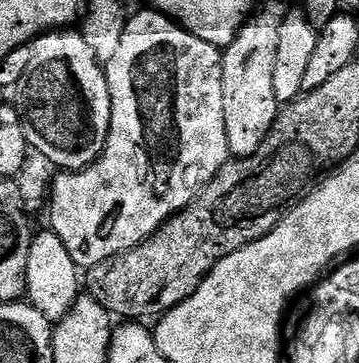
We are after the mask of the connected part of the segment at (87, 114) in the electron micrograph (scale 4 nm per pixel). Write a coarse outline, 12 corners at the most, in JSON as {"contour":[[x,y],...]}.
{"contour":[[82,31],[31,41],[17,85],[28,145],[79,172],[111,129]]}

